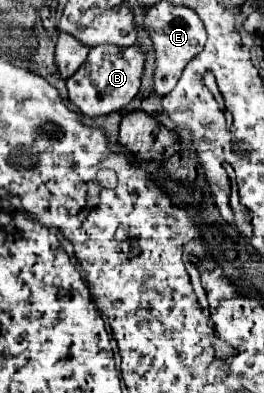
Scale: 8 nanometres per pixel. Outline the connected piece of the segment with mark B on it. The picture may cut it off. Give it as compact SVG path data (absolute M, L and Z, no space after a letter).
M139 45L91 47L87 61L77 69L75 75L67 79L69 99L87 117L99 117L109 115L113 111L121 111L139 93L143 69L145 69L145 55Z

